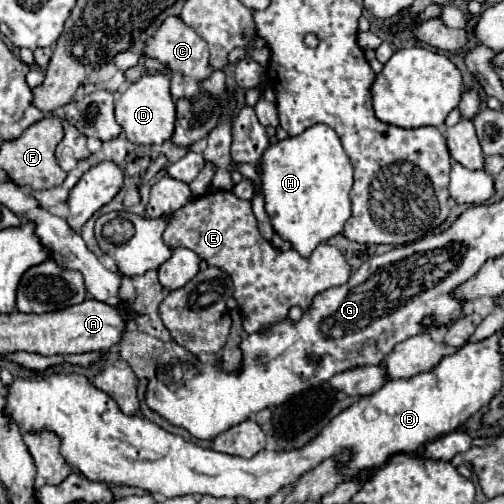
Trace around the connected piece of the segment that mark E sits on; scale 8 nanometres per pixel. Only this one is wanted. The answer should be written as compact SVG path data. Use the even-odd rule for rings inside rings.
M225 190L189 200L175 212L163 238L167 246L185 246L197 252L209 266L219 266L233 278L233 298L243 310L243 330L249 334L269 328L279 320L287 320L291 306L309 310L317 294L345 284L351 276L351 266L345 256L327 242L319 244L307 258L299 256L295 250L279 252L273 248L257 230L251 202L239 200L233 192Z

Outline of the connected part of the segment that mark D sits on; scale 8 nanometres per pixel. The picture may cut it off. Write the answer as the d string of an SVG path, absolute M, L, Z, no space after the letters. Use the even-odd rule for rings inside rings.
M145 74L139 82L131 84L115 100L115 118L133 144L163 144L169 140L175 124L175 100L169 92L169 78L165 74Z

